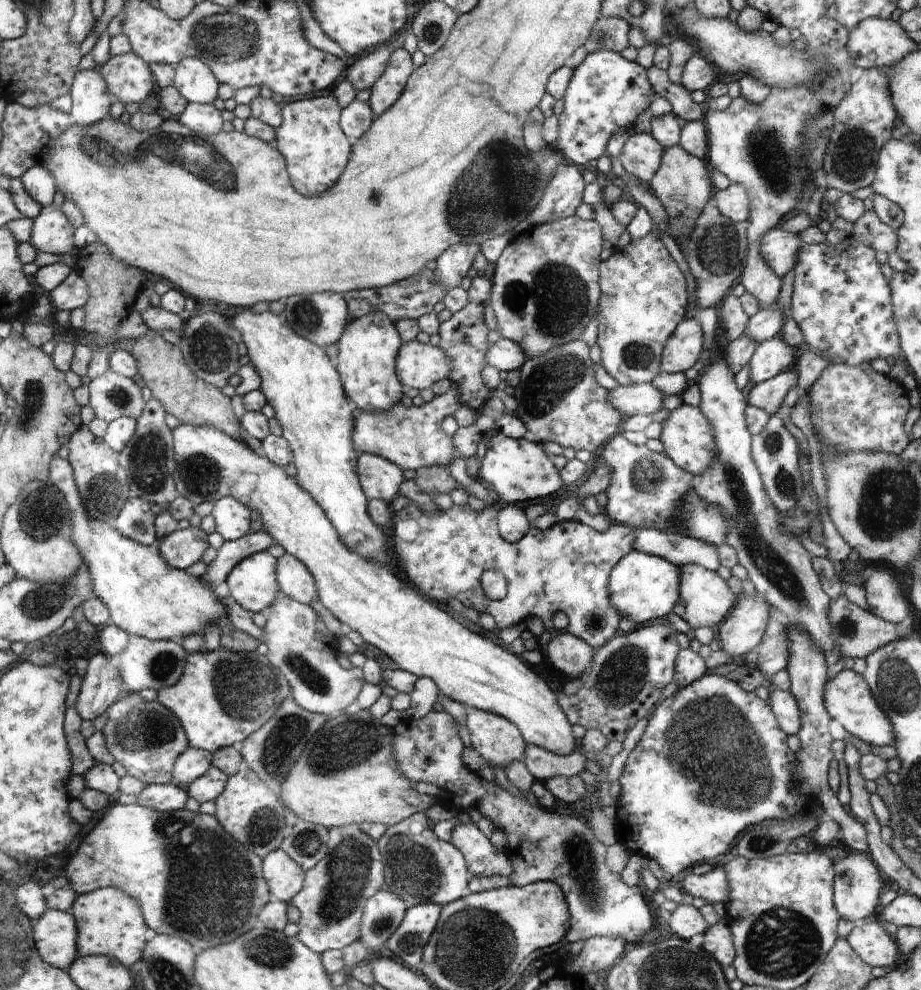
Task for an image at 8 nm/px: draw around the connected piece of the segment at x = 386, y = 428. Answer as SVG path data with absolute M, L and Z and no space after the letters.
M453 381L450 388L442 396L436 395L430 402L425 402L419 407L415 405L405 406L401 401L385 411L360 411L357 408L356 424L352 444L355 450L361 453L370 453L376 456L384 457L392 461L404 470L418 470L419 468L429 467L432 465L448 465L454 456L459 456L452 444L452 439L440 428L443 418L453 415L458 411L461 404L459 388Z

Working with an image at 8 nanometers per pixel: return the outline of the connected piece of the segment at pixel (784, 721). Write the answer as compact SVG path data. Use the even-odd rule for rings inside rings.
M776 688L770 693L768 703L783 731L788 733L788 736L798 735L803 726L803 720L801 720L800 704L793 692Z

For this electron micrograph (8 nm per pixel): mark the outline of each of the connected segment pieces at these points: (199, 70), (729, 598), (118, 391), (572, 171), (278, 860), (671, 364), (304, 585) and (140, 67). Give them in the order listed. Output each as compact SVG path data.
M198 57L183 58L177 66L175 85L189 103L212 103L218 96L218 79Z
M687 564L679 567L679 602L674 606L676 616L683 618L690 628L708 627L720 624L720 610L734 610L738 597L730 586L716 574L716 571L704 568L702 565Z
M112 368L100 378L93 379L89 387L91 407L108 423L126 415L140 418L147 407L140 384Z
M574 163L562 165L546 186L540 204L534 208L527 222L530 228L550 220L569 217L582 202L584 179Z
M284 850L270 851L262 858L262 867L263 876L267 880L272 898L290 904L292 897L298 894L298 891L302 888L305 870L300 865L297 865L287 854L284 854Z
M694 318L680 323L680 332L672 336L672 344L664 349L664 373L684 373L696 364L704 350L702 330Z
M286 553L278 560L278 570L275 575L278 577L279 590L282 595L292 597L302 604L310 605L314 599L318 599L315 577L302 560Z
M138 53L112 56L103 65L103 75L107 78L111 91L126 104L148 100L152 92L158 91L155 72L151 64Z

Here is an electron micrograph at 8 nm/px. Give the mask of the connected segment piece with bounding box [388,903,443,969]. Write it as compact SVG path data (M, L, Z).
M434 903L408 906L406 918L388 938L388 950L394 952L407 966L418 969L423 951L435 932L442 907Z

